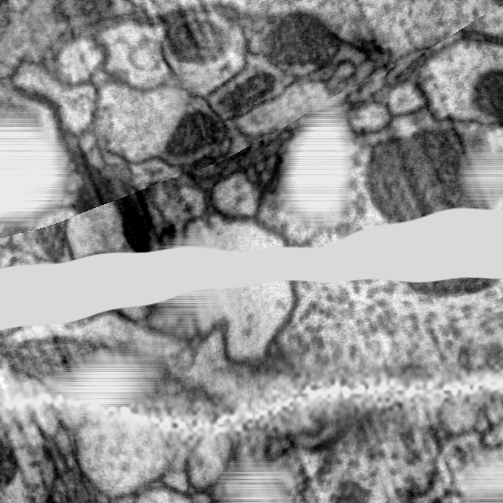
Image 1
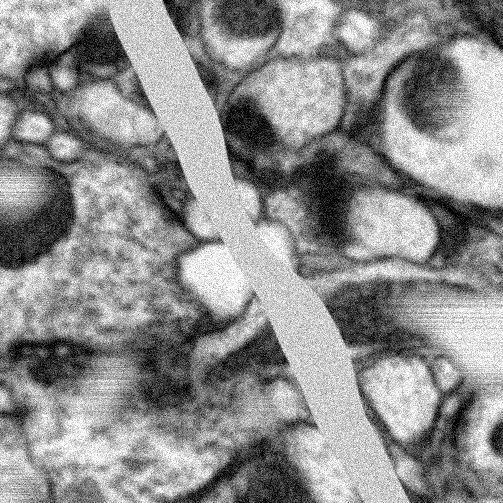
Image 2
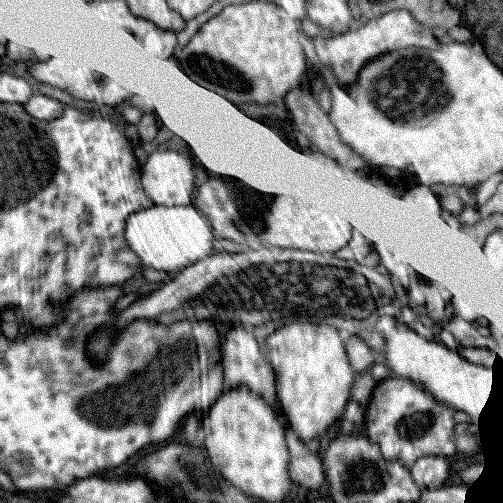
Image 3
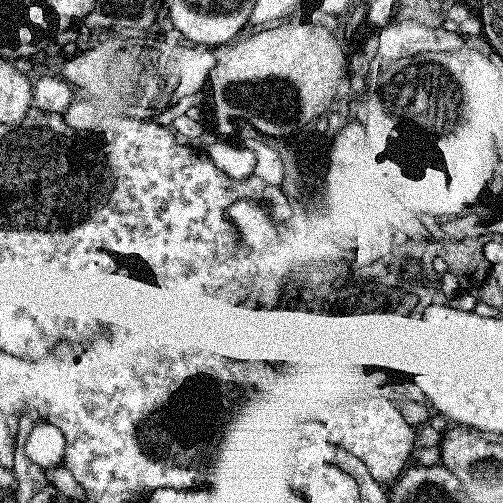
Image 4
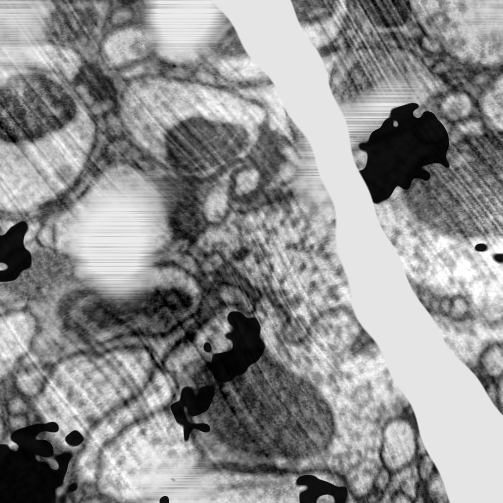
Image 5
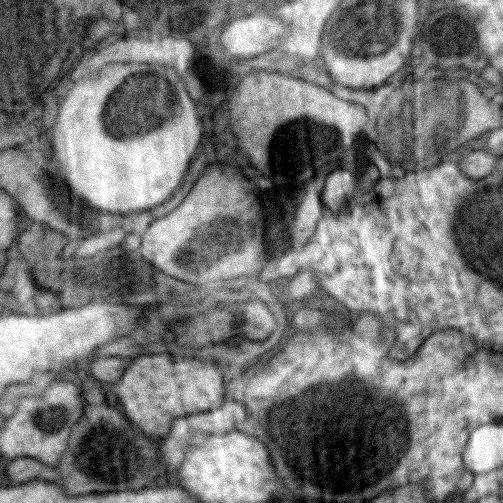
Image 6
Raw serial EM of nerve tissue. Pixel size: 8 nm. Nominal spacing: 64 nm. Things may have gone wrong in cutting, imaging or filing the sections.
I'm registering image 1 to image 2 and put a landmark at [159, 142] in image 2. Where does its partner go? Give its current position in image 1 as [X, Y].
[240, 134]

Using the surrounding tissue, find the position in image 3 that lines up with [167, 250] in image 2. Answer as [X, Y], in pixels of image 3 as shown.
[121, 206]

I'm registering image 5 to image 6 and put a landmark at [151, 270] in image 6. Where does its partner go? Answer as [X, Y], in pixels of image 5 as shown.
[66, 261]

